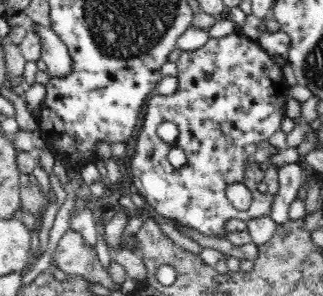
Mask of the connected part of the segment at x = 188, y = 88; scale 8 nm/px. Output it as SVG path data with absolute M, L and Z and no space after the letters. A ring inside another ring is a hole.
M233 31L220 38L209 37L197 50L182 50L176 64L176 76L180 81L178 91L173 95L154 92L149 100L145 100L145 118L129 164L133 173L133 185L160 220L175 221L201 234L226 238L224 227L228 220L247 222L249 219L270 216L273 196L259 192L257 182L247 179L244 150L245 146L263 142L281 129L281 118L286 114L285 98L289 85L285 83L282 68L271 59L271 55L243 32ZM163 122L177 125L178 135L172 143L163 141L157 135L157 128ZM173 147L181 148L185 153L185 166L175 168L169 163L167 154ZM235 182L244 183L251 190L253 201L251 208L245 212L237 211L228 202L227 186Z

